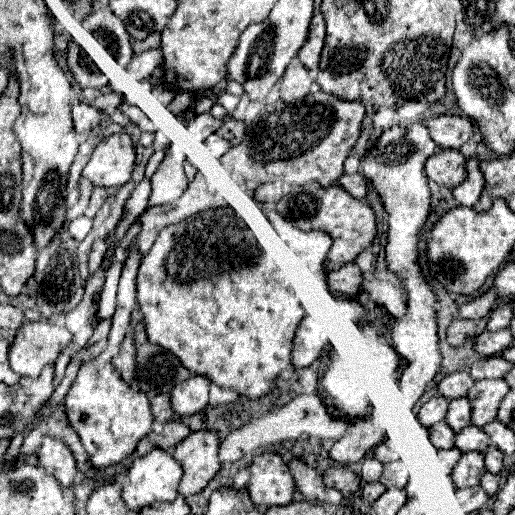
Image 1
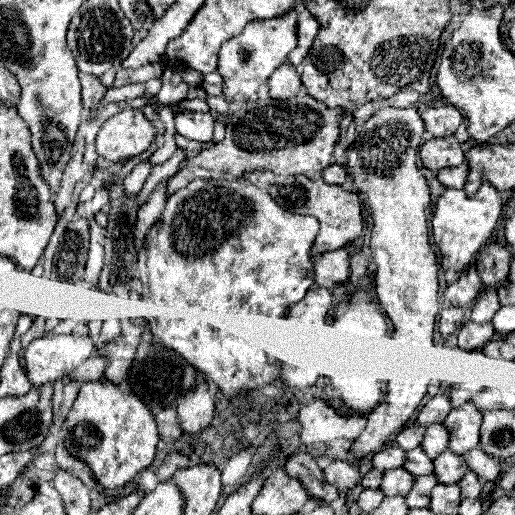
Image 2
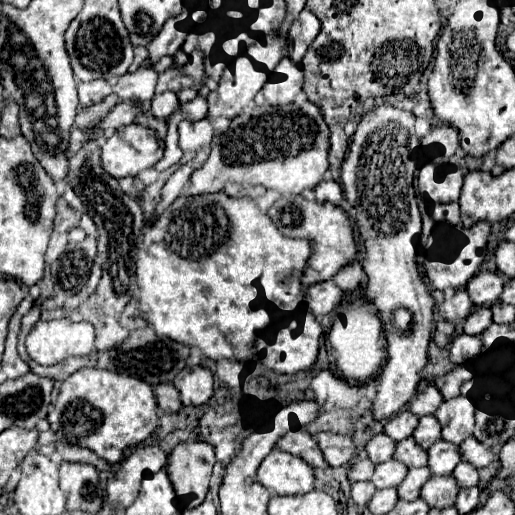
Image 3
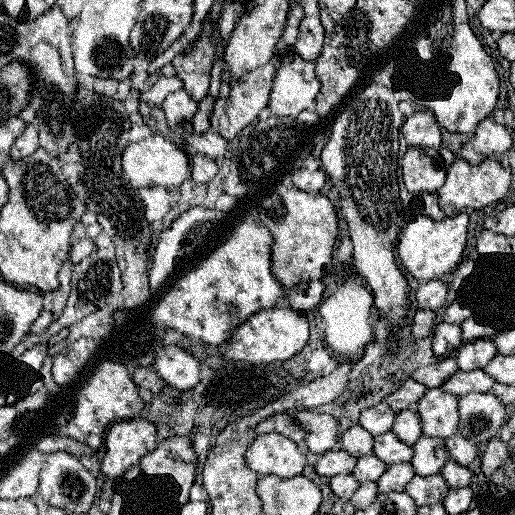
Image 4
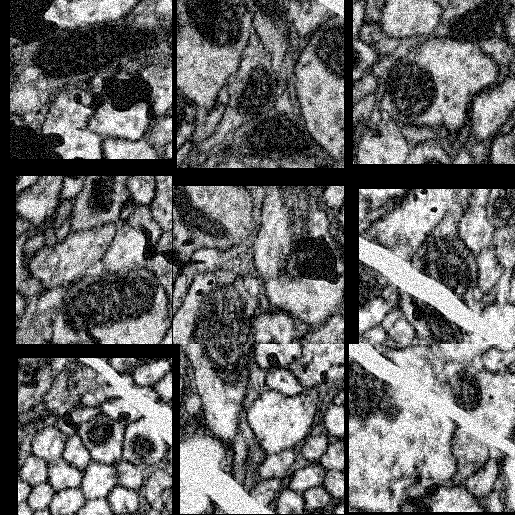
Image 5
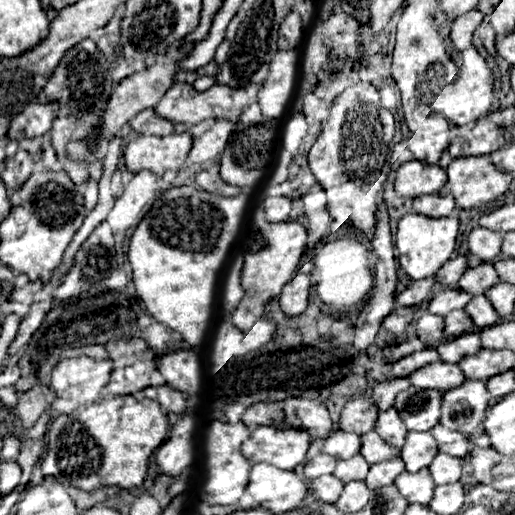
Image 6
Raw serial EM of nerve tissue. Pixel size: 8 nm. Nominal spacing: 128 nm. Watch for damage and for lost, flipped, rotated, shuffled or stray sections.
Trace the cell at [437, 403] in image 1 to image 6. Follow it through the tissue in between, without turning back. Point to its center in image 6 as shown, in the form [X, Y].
[359, 418]

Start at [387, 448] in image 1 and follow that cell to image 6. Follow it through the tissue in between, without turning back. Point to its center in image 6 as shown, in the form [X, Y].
[342, 445]

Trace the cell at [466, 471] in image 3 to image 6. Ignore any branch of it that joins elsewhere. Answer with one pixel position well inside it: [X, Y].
[445, 470]

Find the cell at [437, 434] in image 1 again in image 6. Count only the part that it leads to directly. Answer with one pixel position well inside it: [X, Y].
[375, 450]

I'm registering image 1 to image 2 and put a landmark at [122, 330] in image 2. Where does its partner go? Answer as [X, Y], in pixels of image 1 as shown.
[116, 326]

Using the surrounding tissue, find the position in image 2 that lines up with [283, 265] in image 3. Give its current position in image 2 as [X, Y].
[285, 245]

